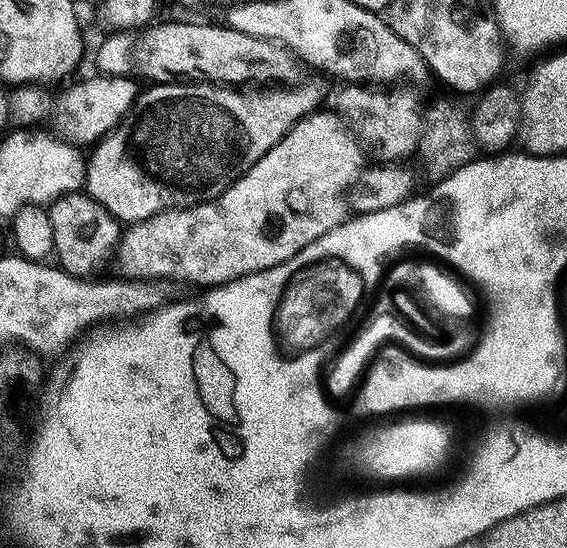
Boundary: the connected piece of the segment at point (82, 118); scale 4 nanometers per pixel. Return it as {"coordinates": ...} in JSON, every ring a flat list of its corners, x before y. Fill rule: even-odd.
{"coordinates":[[96,75,75,84,63,97,63,103,58,106,53,122,61,128,62,138,71,140,74,144,86,147,102,140,109,131,113,130,132,109,139,89,129,77,110,77]]}

